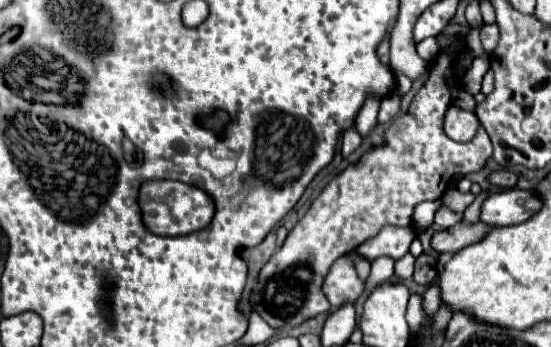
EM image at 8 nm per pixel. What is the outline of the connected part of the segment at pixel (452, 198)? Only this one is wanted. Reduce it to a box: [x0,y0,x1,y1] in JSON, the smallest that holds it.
[441,186,475,214]

